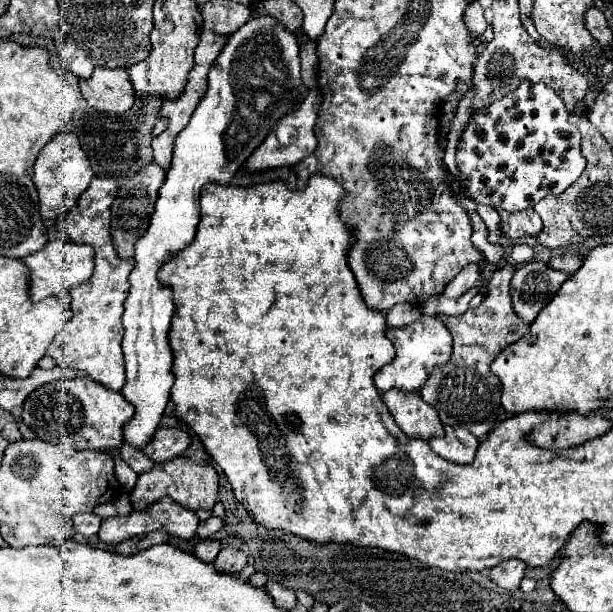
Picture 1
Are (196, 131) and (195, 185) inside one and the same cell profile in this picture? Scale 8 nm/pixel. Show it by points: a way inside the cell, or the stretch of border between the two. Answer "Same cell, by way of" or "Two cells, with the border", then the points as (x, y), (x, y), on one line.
Same cell, by way of (210, 159)

